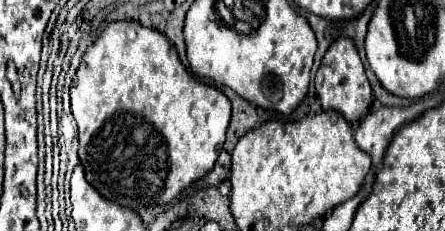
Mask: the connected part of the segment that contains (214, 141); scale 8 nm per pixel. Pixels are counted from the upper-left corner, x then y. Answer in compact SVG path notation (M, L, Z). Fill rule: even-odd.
M116 21L110 23L104 33L86 49L86 53L82 55L82 61L74 73L74 79L70 83L70 103L72 103L72 115L78 123L78 155L80 155L80 165L84 167L86 179L88 183L106 199L128 207L132 211L140 211L140 209L148 209L148 207L158 207L158 205L166 205L168 201L172 201L184 187L188 187L192 181L202 179L204 175L208 175L208 171L214 167L224 139L226 139L226 129L230 123L230 103L228 97L218 91L212 85L206 85L202 81L198 81L196 77L192 77L186 67L182 65L182 61L178 59L178 51L176 47L166 39L164 33L152 29L152 27L144 27L138 21Z

